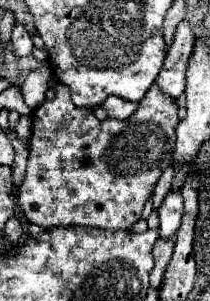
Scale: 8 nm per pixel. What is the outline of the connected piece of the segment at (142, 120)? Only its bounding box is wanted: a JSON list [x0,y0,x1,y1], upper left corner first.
[19,83,179,229]

